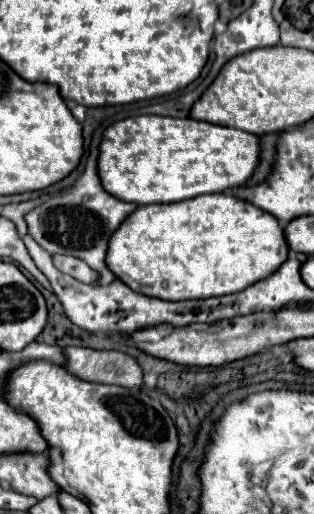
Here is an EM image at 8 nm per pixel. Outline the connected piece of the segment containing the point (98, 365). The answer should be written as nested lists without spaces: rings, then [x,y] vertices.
[[[66,346],[64,356],[66,356],[66,370],[70,370],[82,380],[98,384],[114,384],[124,388],[142,386],[142,368],[132,356],[124,352]]]

